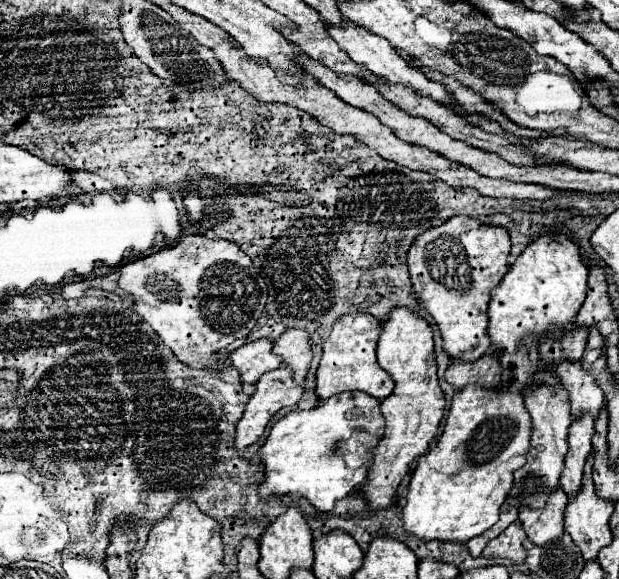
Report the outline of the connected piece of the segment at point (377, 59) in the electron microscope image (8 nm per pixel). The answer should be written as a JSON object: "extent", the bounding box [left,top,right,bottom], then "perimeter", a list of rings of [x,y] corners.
{"extent":[328,19,450,109],"perimeter":[[[346,19],[346,23],[342,27],[328,27],[330,29],[330,37],[360,65],[364,65],[366,69],[370,69],[374,75],[384,77],[386,81],[394,81],[394,85],[406,85],[410,89],[414,89],[416,93],[422,93],[422,97],[430,97],[442,105],[446,105],[446,109],[450,109],[450,93],[446,93],[446,89],[442,89],[442,85],[438,85],[438,81],[430,81],[426,79],[426,75],[420,69],[414,69],[414,65],[410,65],[384,37],[378,37],[358,25],[354,25],[352,21]]]}

